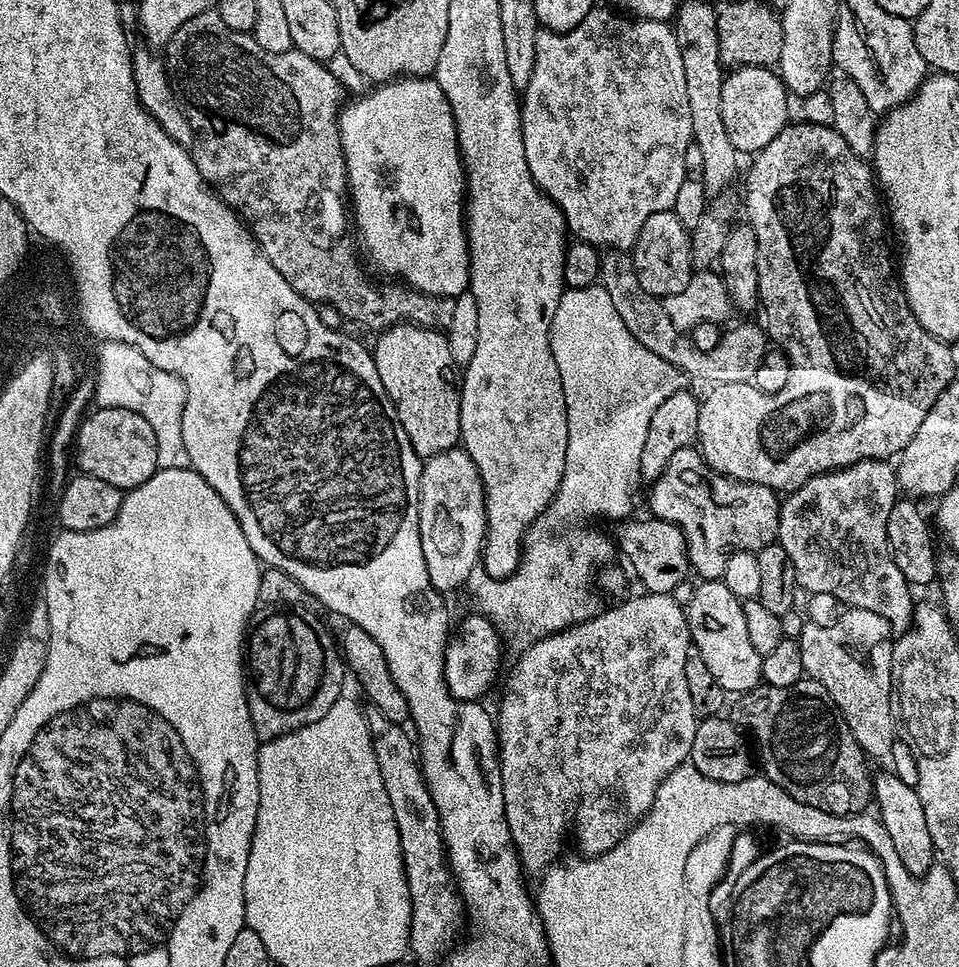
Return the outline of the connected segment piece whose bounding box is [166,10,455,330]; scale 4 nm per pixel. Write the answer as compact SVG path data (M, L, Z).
M209 10L190 18L168 39L166 45L166 67L168 75L174 81L176 96L180 99L182 110L190 122L190 130L194 130L194 142L191 146L192 160L198 166L202 178L208 187L240 217L248 226L248 231L256 239L256 244L264 251L264 257L306 298L311 304L323 306L329 304L340 316L345 316L352 324L361 324L364 328L376 328L383 330L391 328L393 324L418 324L422 328L434 328L446 330L451 326L451 318L454 311L454 299L451 296L427 296L425 292L415 291L407 286L392 282L389 288L380 289L378 285L368 281L366 273L360 269L356 261L357 245L348 241L348 228L350 232L350 193L348 190L348 171L344 161L344 151L340 141L340 114L345 103L346 88L340 84L338 78L331 73L327 63L310 58L298 51L283 52L282 54L270 54L270 50L262 50L258 42L247 32L235 32L230 30L222 22L222 18L214 10Z

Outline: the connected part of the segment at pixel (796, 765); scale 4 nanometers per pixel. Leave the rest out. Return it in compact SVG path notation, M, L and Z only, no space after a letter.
M805 678L799 680L798 682L794 682L794 686L770 686L769 684L764 684L763 686L757 686L753 688L751 692L743 693L743 695L739 697L739 700L740 700L740 716L742 719L745 720L746 723L748 723L749 729L747 728L747 731L750 733L750 736L751 736L750 731L752 731L753 737L751 736L751 739L754 741L754 744L755 744L754 739L756 739L756 744L758 747L760 747L760 756L758 752L759 767L761 764L761 766L764 767L761 768L763 775L767 776L769 780L774 781L778 786L782 786L782 790L786 790L786 794L790 794L794 798L798 798L798 802L806 802L806 806L818 806L818 810L826 810L830 814L838 814L839 816L850 816L852 815L853 812L863 812L865 811L865 809L869 807L869 805L873 803L874 797L872 794L872 781L874 779L874 776L871 771L868 773L869 761L866 759L864 751L858 746L858 742L854 738L854 734L850 734L850 726L846 726L846 722L842 718L842 714L839 712L838 709L836 709L836 703L834 702L834 698L830 698L830 694L826 694L826 686L822 686L822 682L818 682L817 680L809 680Z

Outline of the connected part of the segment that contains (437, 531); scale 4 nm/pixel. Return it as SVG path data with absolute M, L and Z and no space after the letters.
M457 446L446 450L442 454L434 454L427 457L423 461L420 469L420 481L418 482L418 530L422 540L422 558L426 558L426 574L430 578L433 588L441 594L449 594L455 590L459 584L464 584L472 576L472 571L477 571L478 565L482 560L484 551L484 530L486 521L484 518L484 487L482 486L482 478L478 474L478 466L474 466L474 458L470 458L470 454L464 451L463 447Z

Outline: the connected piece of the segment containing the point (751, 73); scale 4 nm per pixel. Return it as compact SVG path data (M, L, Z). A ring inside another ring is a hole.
M746 66L729 71L722 86L722 122L736 151L755 154L774 142L774 138L778 138L778 134L790 123L788 100L790 93L784 81L771 68Z

